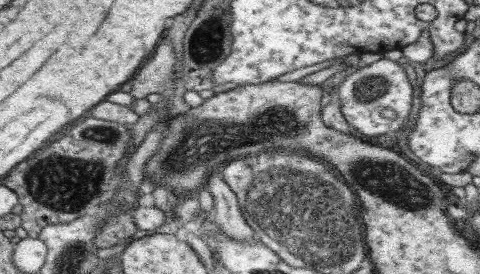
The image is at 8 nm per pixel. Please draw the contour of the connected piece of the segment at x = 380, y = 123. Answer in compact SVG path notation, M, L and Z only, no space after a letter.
M383 57L369 65L363 65L349 75L339 86L337 96L345 121L360 134L387 135L397 132L407 122L413 103L413 85L400 65Z

